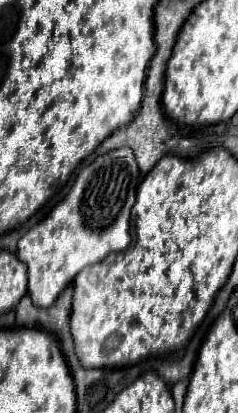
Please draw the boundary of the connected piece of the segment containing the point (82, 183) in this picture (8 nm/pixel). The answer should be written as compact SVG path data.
M129 147L109 151L83 167L65 199L19 239L17 255L27 265L28 293L35 307L51 307L81 269L103 261L109 253L127 249L131 243L129 211L139 181L133 151Z

